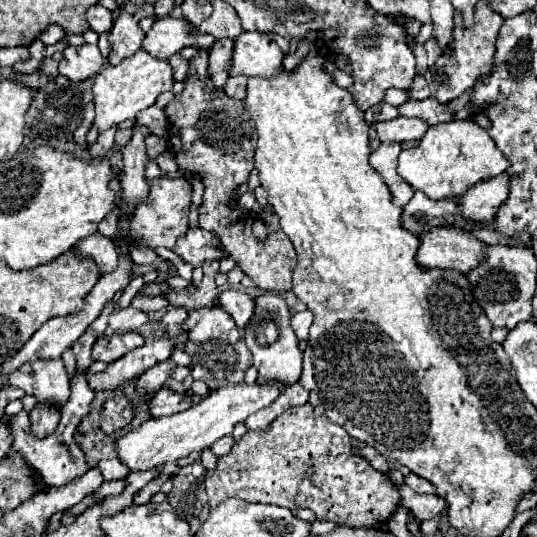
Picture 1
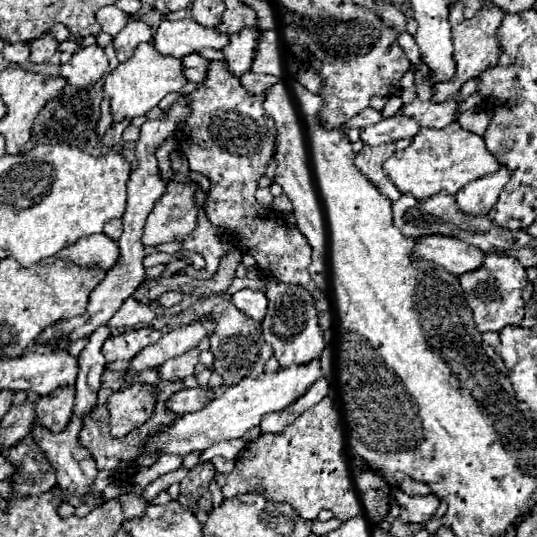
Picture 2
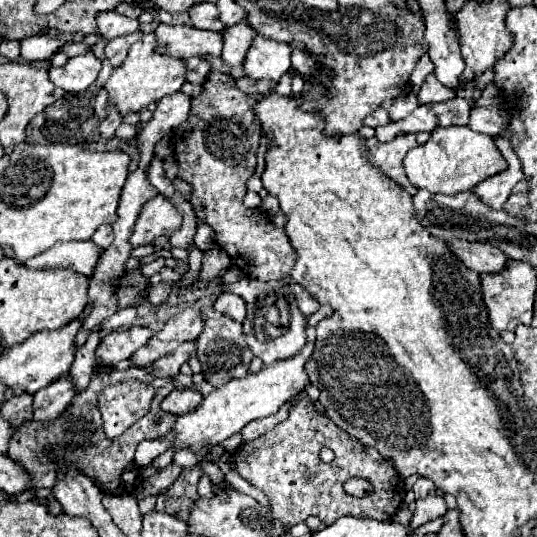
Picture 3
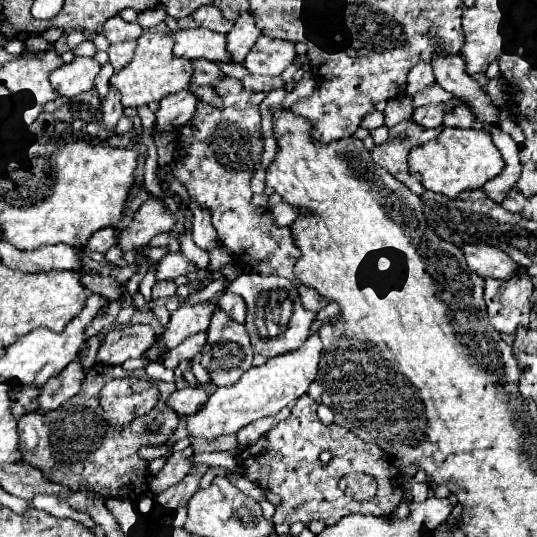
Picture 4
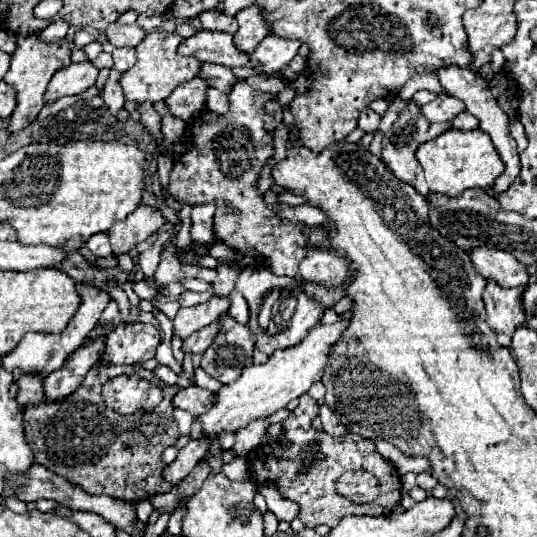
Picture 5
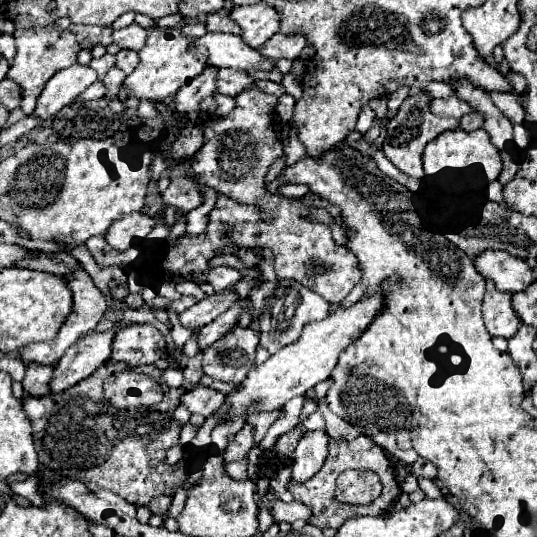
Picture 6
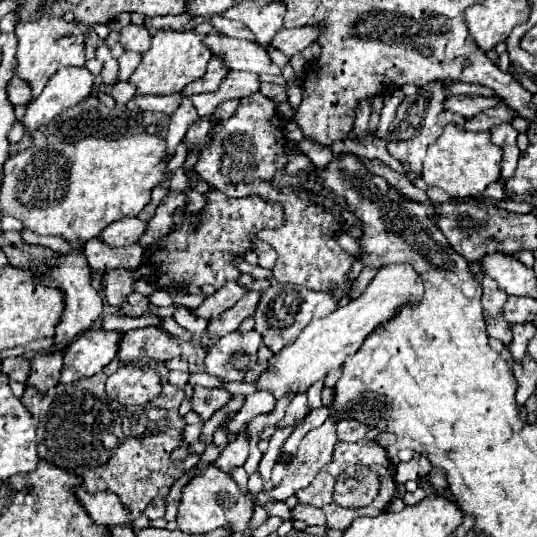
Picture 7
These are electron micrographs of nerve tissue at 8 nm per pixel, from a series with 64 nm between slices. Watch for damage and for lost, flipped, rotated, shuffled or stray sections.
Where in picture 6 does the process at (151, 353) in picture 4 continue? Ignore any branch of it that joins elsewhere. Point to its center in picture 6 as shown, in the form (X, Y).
(211, 308)

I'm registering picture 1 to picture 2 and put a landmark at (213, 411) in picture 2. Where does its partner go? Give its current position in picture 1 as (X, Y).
(199, 414)

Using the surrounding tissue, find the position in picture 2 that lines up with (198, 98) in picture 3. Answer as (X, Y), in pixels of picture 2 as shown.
(207, 96)

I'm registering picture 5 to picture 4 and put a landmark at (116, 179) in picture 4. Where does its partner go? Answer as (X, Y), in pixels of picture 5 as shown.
(116, 179)

